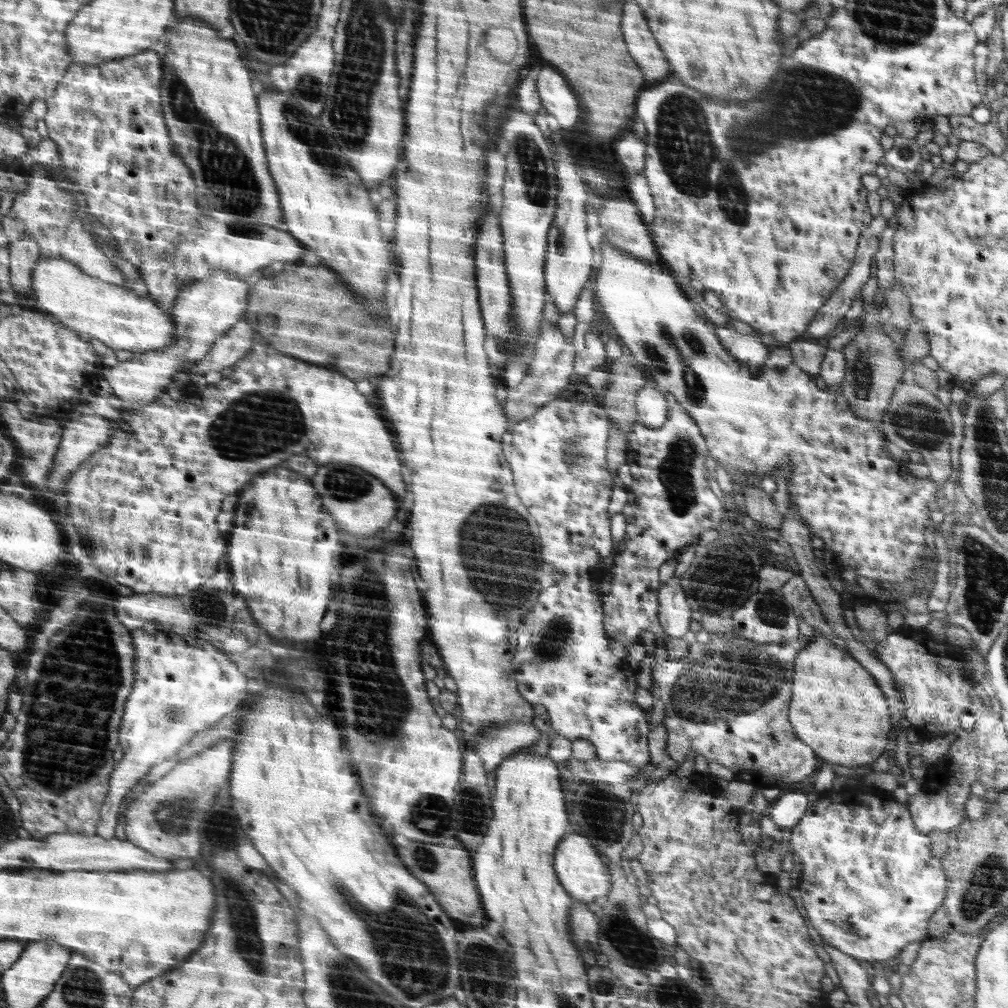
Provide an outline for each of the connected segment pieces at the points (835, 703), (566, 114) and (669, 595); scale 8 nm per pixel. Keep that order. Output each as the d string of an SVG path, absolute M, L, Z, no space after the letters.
M814 637L804 643L800 660L796 660L792 724L796 724L795 732L800 732L799 740L812 744L824 760L842 766L862 766L872 764L886 750L890 710L884 692L854 657L828 638Z
M542 66L536 78L536 88L542 100L542 107L564 128L576 126L580 118L578 102L564 82L562 74L550 66Z
M675 576L665 581L662 588L658 588L660 622L666 628L668 638L682 638L688 632L688 624L692 622L691 609L682 588L681 580Z

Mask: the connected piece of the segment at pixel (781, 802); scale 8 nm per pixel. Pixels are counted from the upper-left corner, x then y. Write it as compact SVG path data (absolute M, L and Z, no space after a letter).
M789 792L779 795L770 804L770 818L778 828L793 827L799 823L808 810L811 796L804 792Z

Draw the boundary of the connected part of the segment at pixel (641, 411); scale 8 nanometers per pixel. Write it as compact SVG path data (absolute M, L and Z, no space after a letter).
M642 388L636 396L636 410L640 424L648 424L648 428L660 428L666 418L666 398L656 388Z

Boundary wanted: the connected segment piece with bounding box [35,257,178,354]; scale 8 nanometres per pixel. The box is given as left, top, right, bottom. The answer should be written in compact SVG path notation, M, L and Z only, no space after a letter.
M41 258L35 270L35 291L39 309L79 333L87 332L92 338L104 342L110 348L129 350L137 354L164 350L178 340L175 313L160 306L152 295L140 296L130 286L119 285L88 274L75 262L58 258Z

